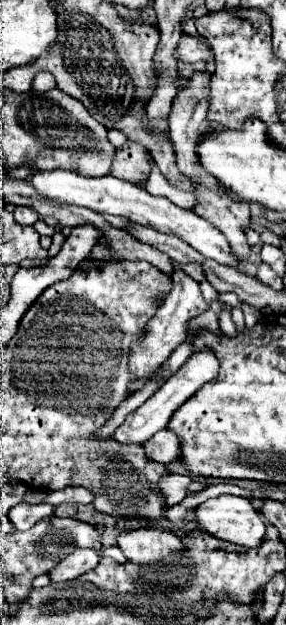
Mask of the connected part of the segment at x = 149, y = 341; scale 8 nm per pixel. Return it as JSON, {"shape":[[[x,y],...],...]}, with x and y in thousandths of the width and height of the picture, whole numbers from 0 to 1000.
{"shape":[[[612,430],[598,443],[605,443],[598,469],[577,475],[556,498],[528,507],[528,517],[514,517],[514,536],[500,536],[500,542],[486,542],[486,549],[472,549],[472,555],[458,555],[451,590],[472,594],[472,606],[500,606],[500,600],[514,600],[514,594],[528,594],[528,587],[556,587],[556,581],[584,578],[584,571],[612,562],[612,555],[633,546],[647,546],[654,514],[724,494],[724,485],[710,482],[696,453],[682,446],[668,446],[633,430]]]}

